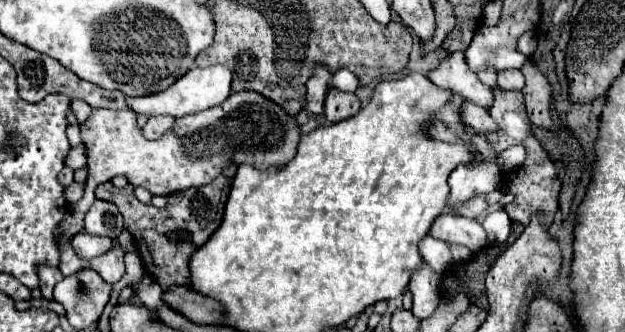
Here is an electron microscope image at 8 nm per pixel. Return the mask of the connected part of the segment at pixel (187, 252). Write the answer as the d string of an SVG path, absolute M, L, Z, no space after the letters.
M218 176L214 182L202 188L190 188L186 192L178 192L168 196L168 206L158 210L154 206L142 204L134 196L134 186L126 184L124 188L114 188L110 182L100 184L96 190L98 200L114 202L124 216L126 230L136 238L138 254L144 262L146 274L150 274L162 290L170 290L172 286L190 286L190 256L194 250L204 246L208 238L220 228L224 216L224 186L230 186L232 180L226 176Z

